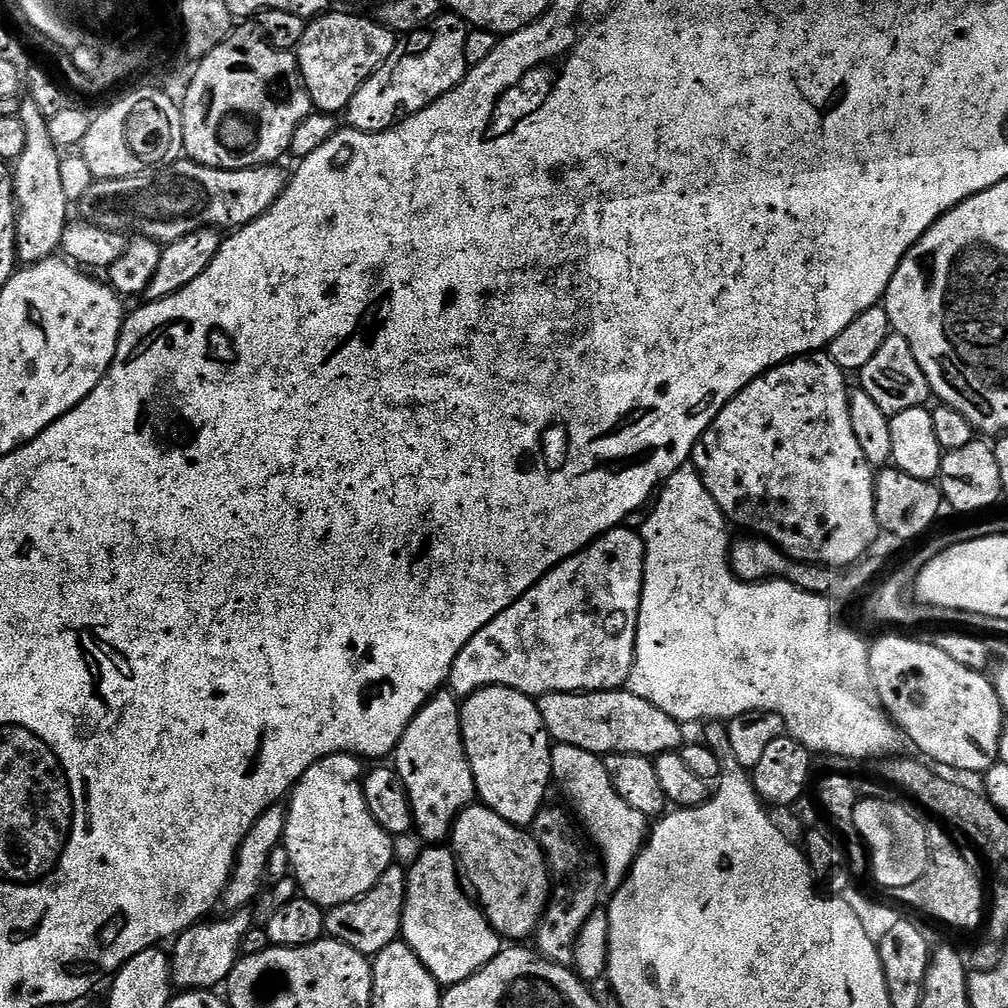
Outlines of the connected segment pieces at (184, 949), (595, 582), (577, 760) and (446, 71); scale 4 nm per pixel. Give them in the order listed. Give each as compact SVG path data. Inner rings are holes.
M236 910L225 920L193 924L175 937L173 948L170 948L173 985L180 990L216 990L219 984L221 987L241 957L240 936L253 927L254 920L248 914L247 911Z
M626 527L612 528L610 531L599 536L581 550L569 556L568 559L554 566L546 573L537 584L522 598L518 598L502 614L498 614L454 658L452 675L450 677L450 688L457 697L467 698L473 692L489 688L492 684L507 684L508 687L518 690L522 694L533 698L539 698L551 692L614 692L623 689L628 682L628 675L634 666L634 654L636 653L636 623L638 622L638 610L642 598L642 586L644 585L644 538L639 531Z
M555 743L551 750L551 768L553 781L562 784L571 802L569 805L574 812L576 810L575 815L578 818L580 816L585 833L590 834L602 856L603 889L616 891L624 884L633 862L647 843L650 835L649 819L627 805L614 790L603 759L596 753L582 750L581 747Z
M441 14L424 28L401 35L394 46L394 54L370 74L370 78L350 98L346 109L347 127L360 132L381 132L399 124L408 116L421 112L442 94L454 90L467 74L466 38L470 31L455 14Z

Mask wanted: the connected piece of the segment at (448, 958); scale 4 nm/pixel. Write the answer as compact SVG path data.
M431 845L422 850L424 851L413 862L412 868L407 869L408 885L400 931L403 943L408 944L410 950L414 950L414 954L418 954L419 960L430 970L431 976L437 980L437 983L451 986L465 981L482 966L490 963L500 953L502 938L489 926L483 912L467 896L459 877L455 853L449 847L441 845Z

